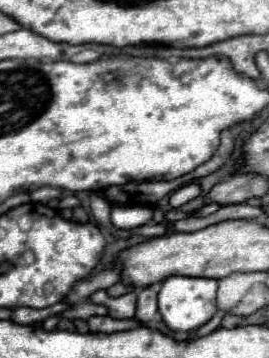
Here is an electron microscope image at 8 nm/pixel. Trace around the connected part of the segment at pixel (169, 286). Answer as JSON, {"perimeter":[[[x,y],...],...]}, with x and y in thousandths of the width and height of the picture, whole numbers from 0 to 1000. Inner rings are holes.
{"perimeter":[[[625,774],[602,785],[602,807],[587,818],[587,869],[602,874],[610,902],[639,925],[729,925],[803,874],[803,779],[751,774]]]}

